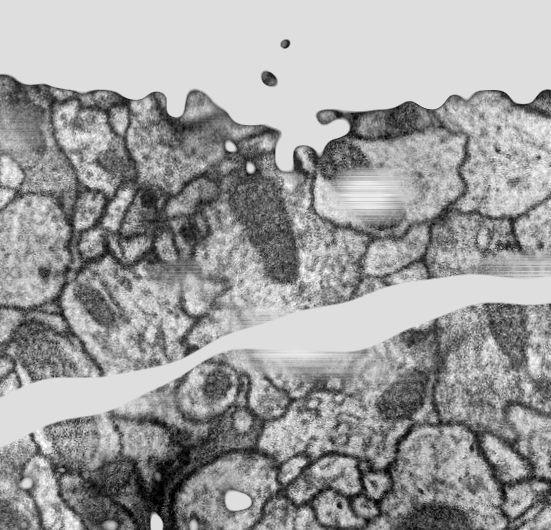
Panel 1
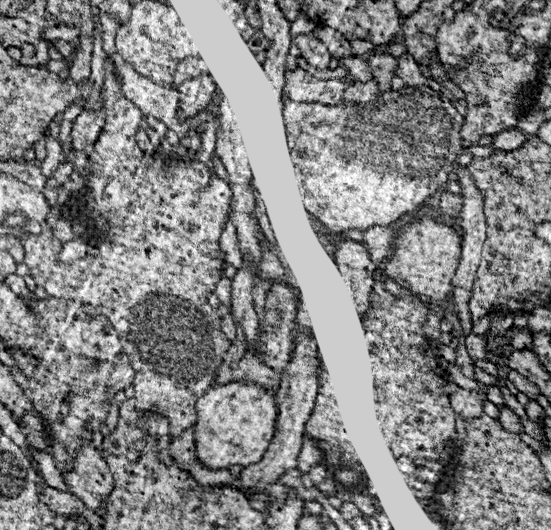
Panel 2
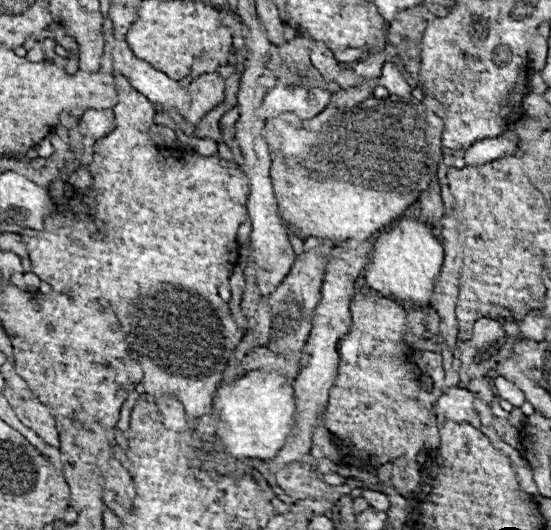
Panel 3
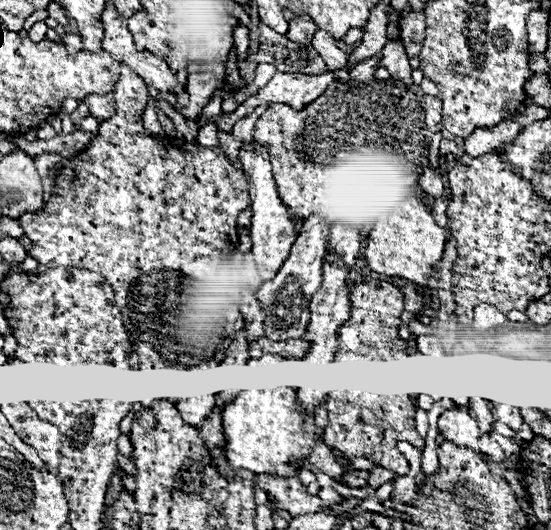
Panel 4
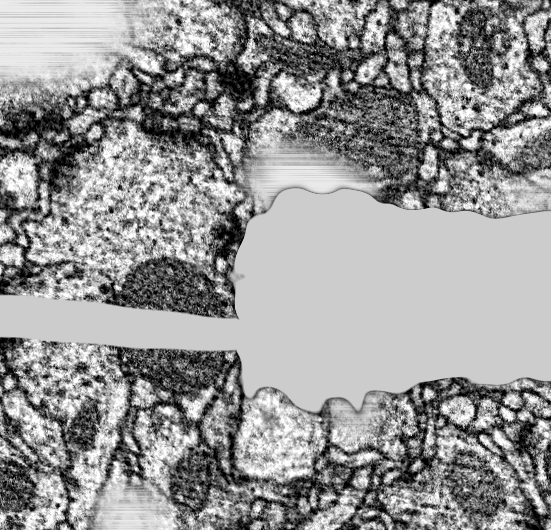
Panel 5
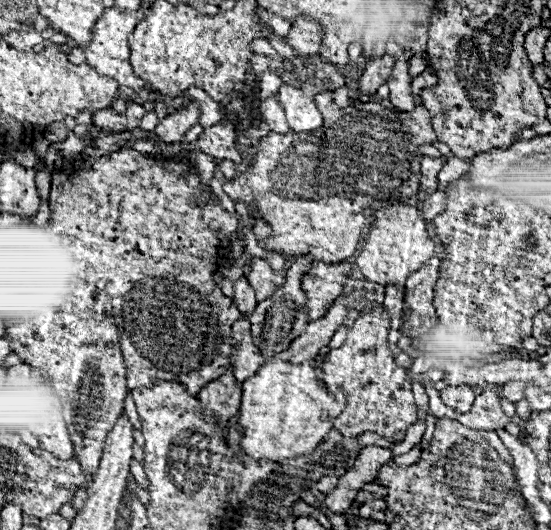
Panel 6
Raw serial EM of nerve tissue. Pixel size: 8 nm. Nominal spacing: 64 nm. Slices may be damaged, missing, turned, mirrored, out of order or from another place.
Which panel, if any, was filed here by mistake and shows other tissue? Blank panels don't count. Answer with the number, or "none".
1

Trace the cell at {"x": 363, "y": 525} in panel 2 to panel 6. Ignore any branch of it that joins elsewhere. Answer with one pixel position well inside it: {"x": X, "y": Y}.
{"x": 374, "y": 510}

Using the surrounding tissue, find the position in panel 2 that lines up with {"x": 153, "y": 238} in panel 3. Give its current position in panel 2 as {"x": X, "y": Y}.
{"x": 141, "y": 243}

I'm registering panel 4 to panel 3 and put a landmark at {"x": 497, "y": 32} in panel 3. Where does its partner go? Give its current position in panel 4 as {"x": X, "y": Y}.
{"x": 498, "y": 14}

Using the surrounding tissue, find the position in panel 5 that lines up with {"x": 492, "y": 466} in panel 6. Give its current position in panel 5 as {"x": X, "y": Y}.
{"x": 492, "y": 471}

